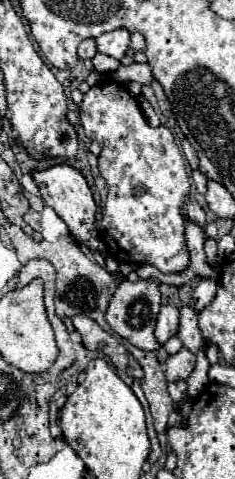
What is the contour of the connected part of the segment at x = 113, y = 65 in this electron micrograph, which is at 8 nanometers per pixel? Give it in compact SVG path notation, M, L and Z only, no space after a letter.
M96 54L94 58L92 58L92 64L94 64L94 68L98 70L98 72L106 72L106 74L110 74L110 72L114 72L116 68L118 68L118 60L114 60L114 58L110 58L110 56L106 56L106 54Z

